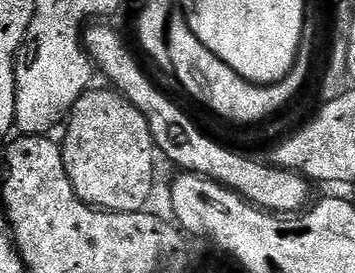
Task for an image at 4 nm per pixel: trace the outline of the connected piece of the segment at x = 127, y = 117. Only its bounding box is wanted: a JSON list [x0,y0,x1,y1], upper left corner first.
[60,87,156,212]

